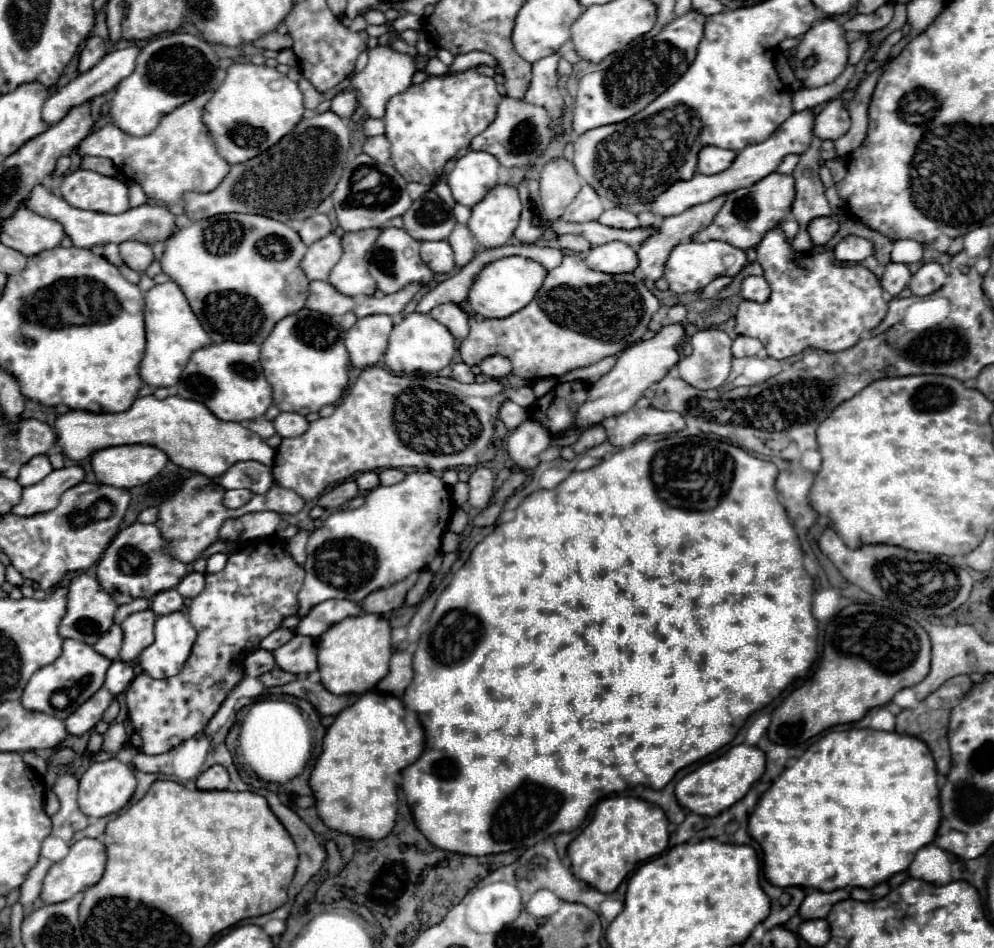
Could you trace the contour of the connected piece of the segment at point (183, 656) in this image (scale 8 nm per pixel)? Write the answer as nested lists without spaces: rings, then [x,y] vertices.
[[[172,612],[156,618],[156,640],[148,646],[138,662],[152,678],[170,678],[180,672],[196,642],[196,630],[182,612]]]

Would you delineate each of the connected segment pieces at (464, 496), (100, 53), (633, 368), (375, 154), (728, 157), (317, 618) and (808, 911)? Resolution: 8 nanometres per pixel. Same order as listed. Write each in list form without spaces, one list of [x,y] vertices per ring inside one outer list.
[[[458,482],[458,484],[454,484],[454,488],[452,488],[452,496],[454,496],[454,502],[456,502],[458,506],[462,506],[462,504],[468,500],[468,484],[466,484],[466,482]]]
[[[88,38],[84,50],[80,52],[80,72],[88,72],[90,68],[94,68],[106,54],[106,42],[102,38]]]
[[[666,324],[654,338],[650,340],[640,340],[632,346],[628,346],[616,360],[614,368],[604,374],[598,382],[594,382],[588,390],[588,402],[584,402],[578,410],[576,416],[576,424],[574,428],[570,428],[566,434],[552,438],[552,444],[560,444],[560,446],[570,446],[572,442],[576,442],[576,438],[588,430],[590,426],[596,426],[602,418],[606,416],[616,416],[626,412],[630,406],[634,406],[638,402],[638,398],[644,396],[644,392],[654,386],[654,382],[660,382],[668,370],[680,360],[680,352],[678,346],[686,344],[686,328],[684,324]]]
[[[372,136],[366,138],[362,150],[374,158],[376,162],[390,162],[390,142],[386,136]]]
[[[704,146],[698,154],[698,172],[700,174],[718,174],[724,172],[736,158],[736,152],[716,148],[716,146]]]
[[[328,600],[320,606],[314,606],[296,626],[296,632],[310,638],[320,638],[332,624],[350,618],[350,616],[362,616],[364,610],[356,602],[348,600]]]
[[[812,890],[806,894],[802,906],[800,906],[800,916],[804,920],[814,920],[814,918],[826,918],[832,910],[832,906],[840,900],[848,900],[850,898],[850,890],[834,890],[834,892],[818,892]]]

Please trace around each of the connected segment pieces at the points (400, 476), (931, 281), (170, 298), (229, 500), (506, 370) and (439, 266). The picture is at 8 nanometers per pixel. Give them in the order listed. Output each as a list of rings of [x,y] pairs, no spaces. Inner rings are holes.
[[[390,468],[390,470],[382,470],[380,472],[380,482],[384,486],[390,486],[390,484],[396,484],[396,482],[402,482],[404,480],[404,472],[398,470],[398,468]]]
[[[930,262],[930,264],[924,264],[910,280],[910,290],[914,296],[930,296],[934,294],[938,288],[942,288],[946,282],[946,276],[944,276],[944,270],[940,264],[936,262]]]
[[[168,280],[166,284],[156,284],[152,290],[146,292],[144,318],[146,318],[146,352],[140,362],[140,378],[152,388],[174,386],[180,380],[180,374],[190,354],[198,348],[208,346],[210,338],[200,326],[198,318],[192,314],[180,286],[172,280]]]
[[[228,490],[228,492],[224,494],[224,504],[226,504],[228,508],[240,508],[240,506],[244,506],[252,496],[254,496],[254,494],[252,494],[250,490]]]
[[[488,356],[480,362],[480,370],[484,376],[492,378],[492,380],[502,380],[502,378],[508,378],[512,374],[512,368],[510,368],[510,360],[504,358],[504,356]]]
[[[446,240],[422,242],[420,256],[434,274],[448,274],[454,268],[454,252]]]

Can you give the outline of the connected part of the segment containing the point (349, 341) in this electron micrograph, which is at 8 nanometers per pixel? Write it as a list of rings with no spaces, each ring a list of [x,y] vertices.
[[[386,314],[364,316],[346,332],[346,350],[350,354],[352,368],[370,368],[374,366],[388,344],[388,336],[394,322]]]

